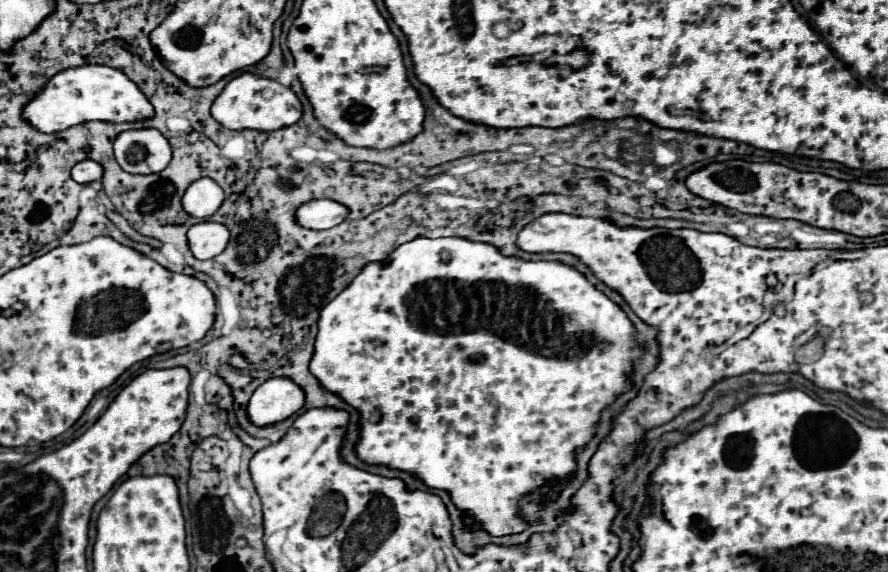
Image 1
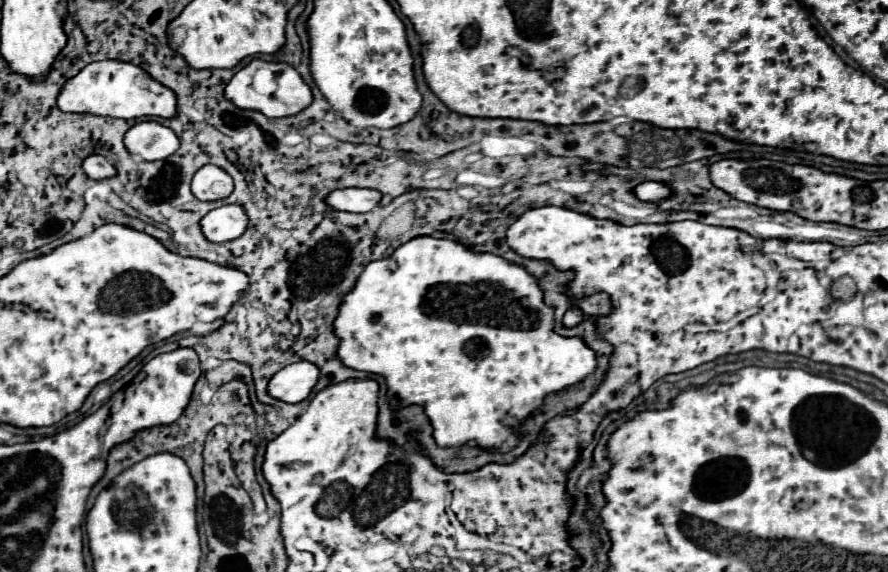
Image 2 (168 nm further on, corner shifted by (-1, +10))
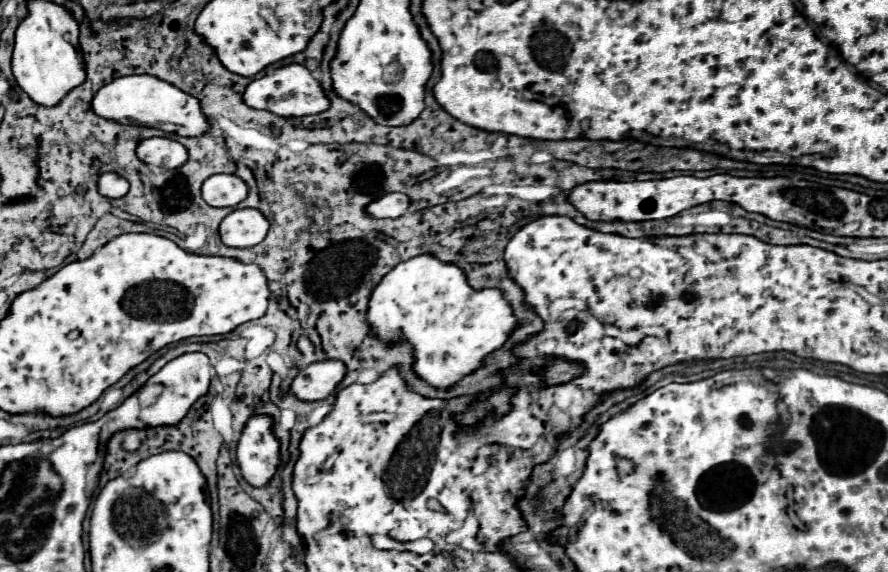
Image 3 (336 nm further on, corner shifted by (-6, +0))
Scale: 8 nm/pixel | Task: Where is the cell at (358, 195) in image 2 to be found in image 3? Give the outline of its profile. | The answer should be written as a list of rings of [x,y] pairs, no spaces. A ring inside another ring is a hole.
[[[384,194],[364,208],[372,218],[398,218],[408,210],[406,194]]]

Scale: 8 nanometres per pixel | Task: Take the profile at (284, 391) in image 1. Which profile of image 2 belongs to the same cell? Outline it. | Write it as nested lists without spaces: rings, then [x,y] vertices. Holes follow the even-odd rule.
[[[301,360],[279,370],[269,380],[267,390],[273,398],[295,404],[311,394],[317,380],[319,380],[319,368],[307,360]]]

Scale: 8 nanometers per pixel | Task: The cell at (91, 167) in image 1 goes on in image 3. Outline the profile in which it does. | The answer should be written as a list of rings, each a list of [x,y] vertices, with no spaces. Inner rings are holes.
[[[106,172],[98,178],[98,192],[106,198],[122,198],[128,192],[128,188],[128,182],[114,172]]]

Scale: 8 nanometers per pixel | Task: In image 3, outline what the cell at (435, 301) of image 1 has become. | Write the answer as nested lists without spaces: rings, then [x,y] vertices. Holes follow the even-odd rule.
[[[432,254],[414,256],[406,262],[400,262],[378,282],[368,302],[366,322],[370,324],[370,336],[386,344],[410,344],[414,350],[412,368],[416,376],[438,390],[450,390],[458,384],[458,380],[480,370],[484,366],[484,358],[502,348],[506,338],[510,338],[510,334],[518,328],[518,318],[500,288],[474,290],[460,266],[442,262]]]

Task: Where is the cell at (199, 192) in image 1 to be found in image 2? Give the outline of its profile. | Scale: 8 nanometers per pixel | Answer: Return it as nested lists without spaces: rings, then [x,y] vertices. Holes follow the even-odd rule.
[[[207,164],[193,176],[191,190],[199,200],[223,200],[233,192],[233,178],[223,168]]]

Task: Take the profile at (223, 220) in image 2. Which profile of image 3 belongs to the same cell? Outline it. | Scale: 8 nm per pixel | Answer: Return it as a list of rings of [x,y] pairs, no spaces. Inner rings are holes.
[[[254,208],[232,210],[218,226],[220,240],[232,248],[250,248],[266,238],[270,224]]]

